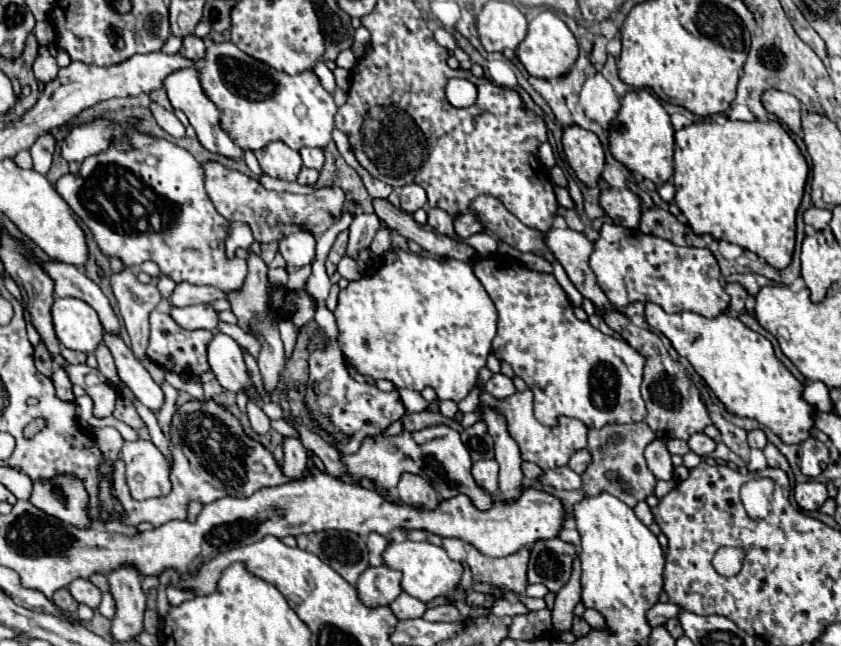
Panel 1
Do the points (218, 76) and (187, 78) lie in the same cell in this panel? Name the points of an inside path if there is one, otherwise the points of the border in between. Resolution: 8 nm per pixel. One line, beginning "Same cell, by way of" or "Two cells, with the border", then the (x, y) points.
Two cells, with the border (195, 67), (200, 72), (200, 81), (204, 93), (221, 111), (222, 127), (232, 136), (236, 145), (239, 145), (245, 151)

